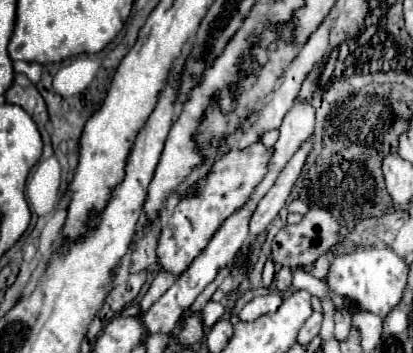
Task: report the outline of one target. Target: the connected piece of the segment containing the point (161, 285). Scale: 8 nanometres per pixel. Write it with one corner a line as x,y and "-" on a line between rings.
159,272
157,276
155,276
155,280
153,280
153,284
151,284
151,288
149,288
149,292
143,296
143,300
139,302
139,306
141,306
141,318
143,318
143,314
163,296
163,292
171,286
175,282
175,276
169,276
169,274
165,274
165,272

